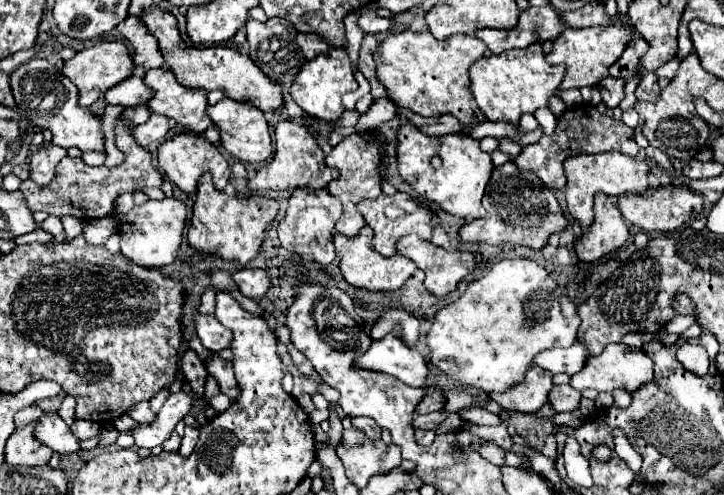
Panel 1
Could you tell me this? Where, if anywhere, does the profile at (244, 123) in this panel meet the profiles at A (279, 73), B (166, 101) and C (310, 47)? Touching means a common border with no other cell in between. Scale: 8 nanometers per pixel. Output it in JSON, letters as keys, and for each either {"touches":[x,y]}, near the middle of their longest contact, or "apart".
{"A":"apart","B":{"touches":[208,115]},"C":"apart"}

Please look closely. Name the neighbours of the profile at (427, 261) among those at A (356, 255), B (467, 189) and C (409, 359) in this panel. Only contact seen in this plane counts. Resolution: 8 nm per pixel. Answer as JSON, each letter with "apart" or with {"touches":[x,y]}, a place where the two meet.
{"A":{"touches":[408,258]},"B":"apart","C":"apart"}

